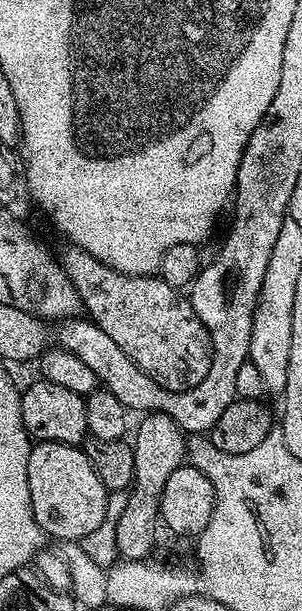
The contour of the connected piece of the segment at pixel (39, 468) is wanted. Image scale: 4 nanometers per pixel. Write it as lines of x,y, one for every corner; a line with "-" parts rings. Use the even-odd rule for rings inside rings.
35,442
28,457
28,493
32,501
32,513
47,536
55,535
58,539
86,539
93,531
100,530
106,519
106,486
100,481
100,477
96,477
96,469
92,469
81,446

